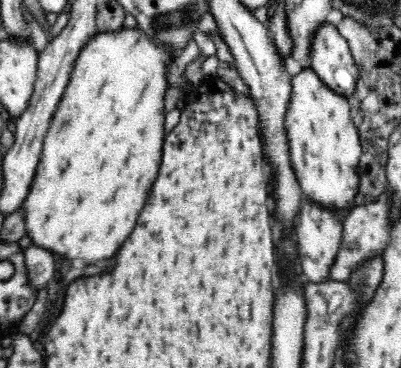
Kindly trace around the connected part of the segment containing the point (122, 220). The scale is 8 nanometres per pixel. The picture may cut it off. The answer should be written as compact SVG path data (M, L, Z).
M121 28L112 31L99 31L95 33L89 42L81 49L75 64L73 65L68 86L61 98L60 104L55 109L49 129L45 138L43 138L42 154L35 170L29 194L25 198L23 211L25 211L25 229L26 233L35 242L37 246L51 250L55 254L61 254L67 260L77 260L83 258L87 264L95 264L99 260L111 258L115 256L115 250L119 250L119 246L127 240L127 236L131 234L133 226L137 224L137 216L147 200L147 194L159 174L163 155L163 140L165 138L165 94L170 88L167 81L167 66L171 66L171 62L177 58L175 53L163 49L163 45L151 41L151 37L145 35L145 31L140 28Z

